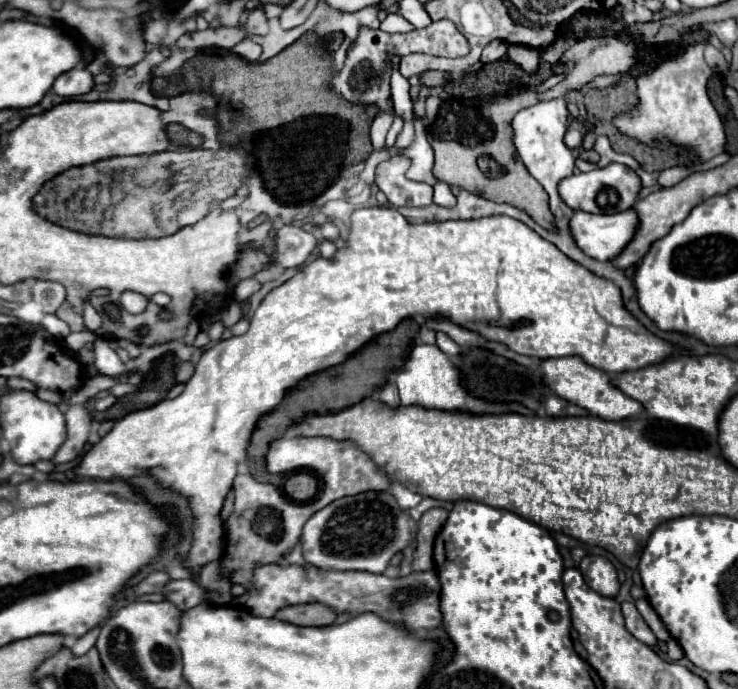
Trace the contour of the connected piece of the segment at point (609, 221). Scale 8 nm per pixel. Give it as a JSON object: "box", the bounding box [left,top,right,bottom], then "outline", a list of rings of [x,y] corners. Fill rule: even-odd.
{"box":[568,209,636,261],"outline":[[[632,209],[612,215],[574,211],[568,227],[576,247],[596,261],[608,261],[616,257],[616,253],[620,253],[620,249],[624,249],[624,245],[632,239],[636,217],[632,217]]]}

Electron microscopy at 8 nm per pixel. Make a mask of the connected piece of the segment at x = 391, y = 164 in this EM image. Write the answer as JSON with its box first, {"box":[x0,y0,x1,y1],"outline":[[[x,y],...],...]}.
{"box":[374,153,432,207],"outline":[[[398,153],[376,167],[374,183],[394,207],[424,207],[432,203],[432,185],[404,177],[410,165],[410,159]]]}

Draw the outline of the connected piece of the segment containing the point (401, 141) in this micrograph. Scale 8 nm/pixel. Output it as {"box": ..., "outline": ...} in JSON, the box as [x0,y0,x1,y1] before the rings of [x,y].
{"box":[396,121,414,149],"outline":[[[410,121],[410,123],[404,125],[404,129],[402,129],[402,133],[400,133],[398,141],[396,141],[398,149],[404,149],[404,147],[408,147],[412,143],[412,139],[414,139],[414,127],[412,125],[414,125],[414,121]]]}

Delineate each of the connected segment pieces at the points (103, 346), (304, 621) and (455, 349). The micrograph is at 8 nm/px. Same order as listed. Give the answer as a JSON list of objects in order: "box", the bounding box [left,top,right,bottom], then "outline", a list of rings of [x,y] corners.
[{"box":[94,337,124,377],"outline":[[[104,337],[96,339],[96,343],[94,343],[94,355],[96,355],[94,365],[98,367],[98,371],[102,375],[114,377],[114,375],[122,375],[124,373],[124,363],[116,355],[116,351],[112,351],[108,347],[108,343],[104,343]]]},{"box":[274,603,336,627],"outline":[[[306,603],[306,605],[282,607],[274,617],[286,623],[292,623],[292,625],[302,625],[302,627],[310,627],[310,625],[324,627],[324,625],[334,623],[336,613],[322,603]]]},{"box":[436,333,462,357],"outline":[[[436,333],[436,345],[438,345],[448,357],[460,357],[460,353],[462,353],[462,349],[460,349],[448,335],[444,335],[444,333]]]}]

